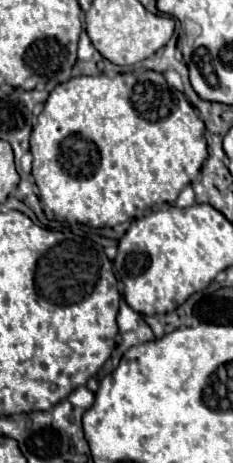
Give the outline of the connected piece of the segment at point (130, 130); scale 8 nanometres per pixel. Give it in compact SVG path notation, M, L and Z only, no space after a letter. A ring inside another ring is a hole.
M145 71L145 73L123 73L115 79L109 79L105 75L95 75L95 77L73 77L67 83L57 85L49 99L45 101L43 111L37 117L37 125L31 131L31 153L33 153L33 177L39 189L39 199L43 205L43 211L47 215L47 219L55 219L55 221L77 221L89 227L115 227L119 223L125 223L129 219L135 219L137 215L141 217L141 213L145 209L149 209L153 203L175 203L179 191L189 185L191 181L195 181L195 177L199 175L199 169L203 165L203 161L208 157L207 143L205 139L205 125L203 121L195 115L193 107L189 105L189 101L185 99L185 95L177 89L173 89L165 77L157 71Z

